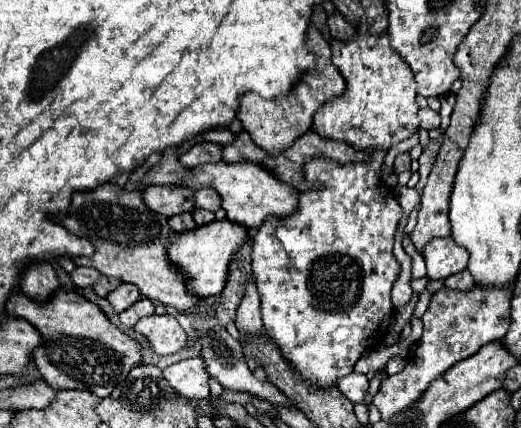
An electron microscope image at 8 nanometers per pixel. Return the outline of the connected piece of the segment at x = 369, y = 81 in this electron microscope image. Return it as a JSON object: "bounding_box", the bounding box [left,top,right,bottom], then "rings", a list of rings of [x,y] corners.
{"bounding_box":[312,22,420,150],"rings":[[[362,22],[358,34],[350,42],[332,42],[332,62],[346,80],[346,92],[340,98],[328,100],[314,114],[312,130],[320,138],[344,142],[356,150],[390,150],[418,130],[420,118],[414,76],[410,66],[390,48],[386,34],[368,34]]]}

